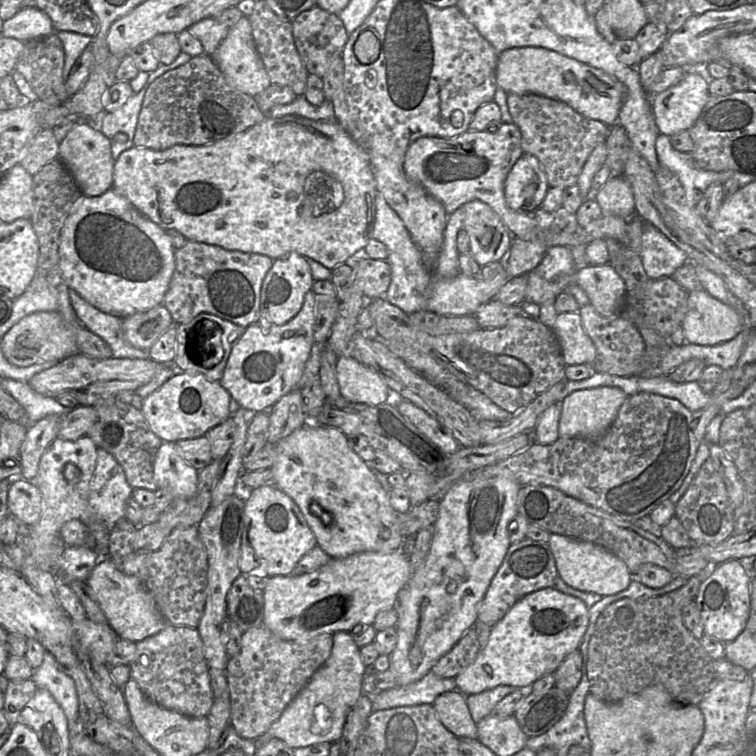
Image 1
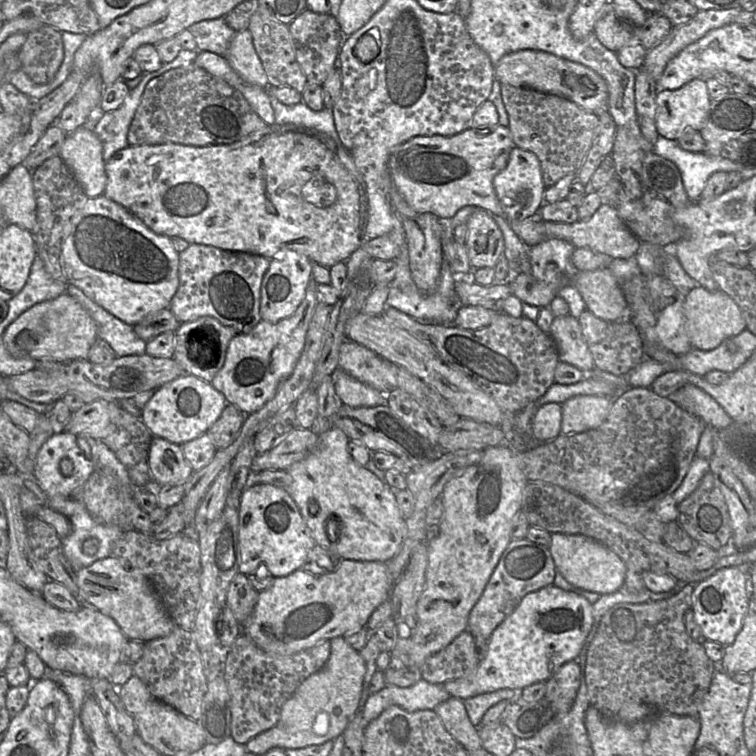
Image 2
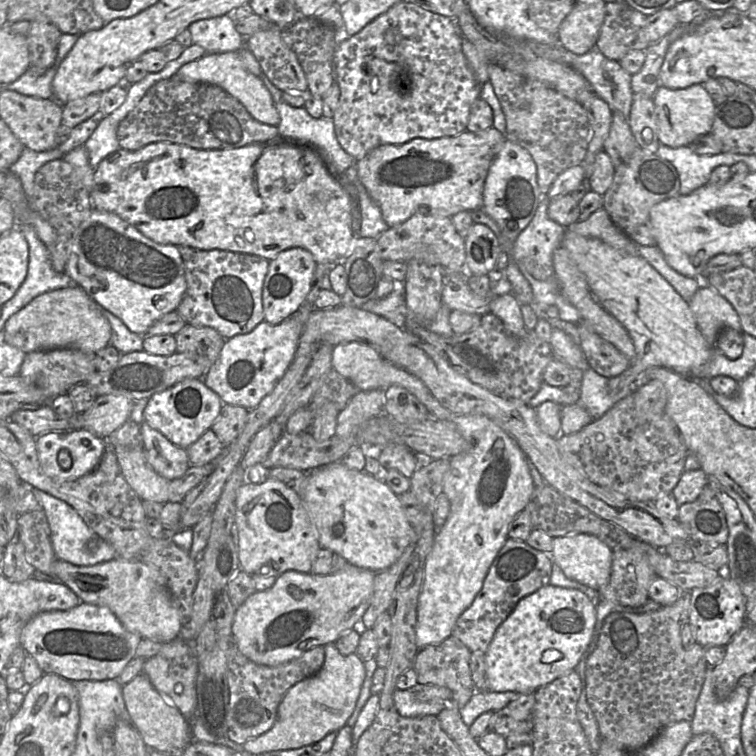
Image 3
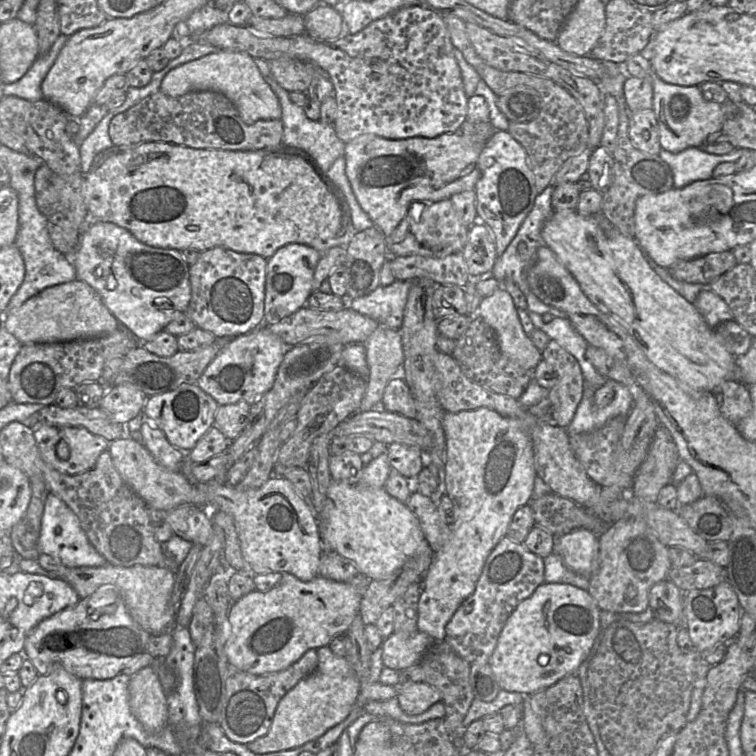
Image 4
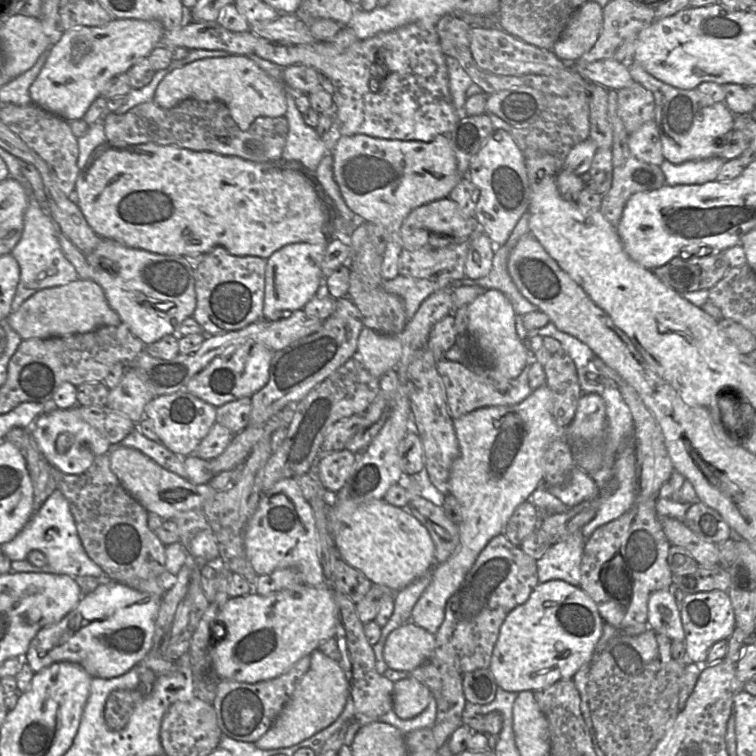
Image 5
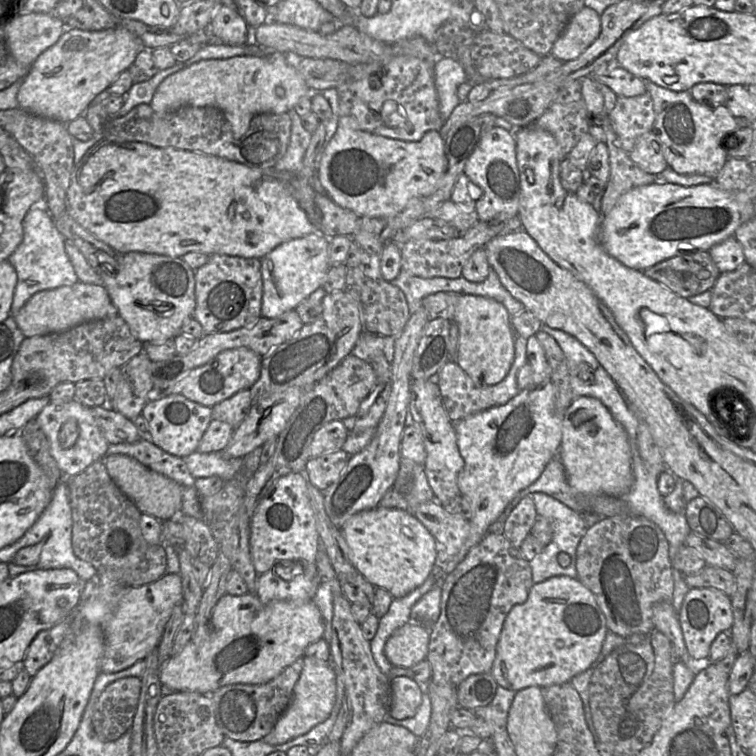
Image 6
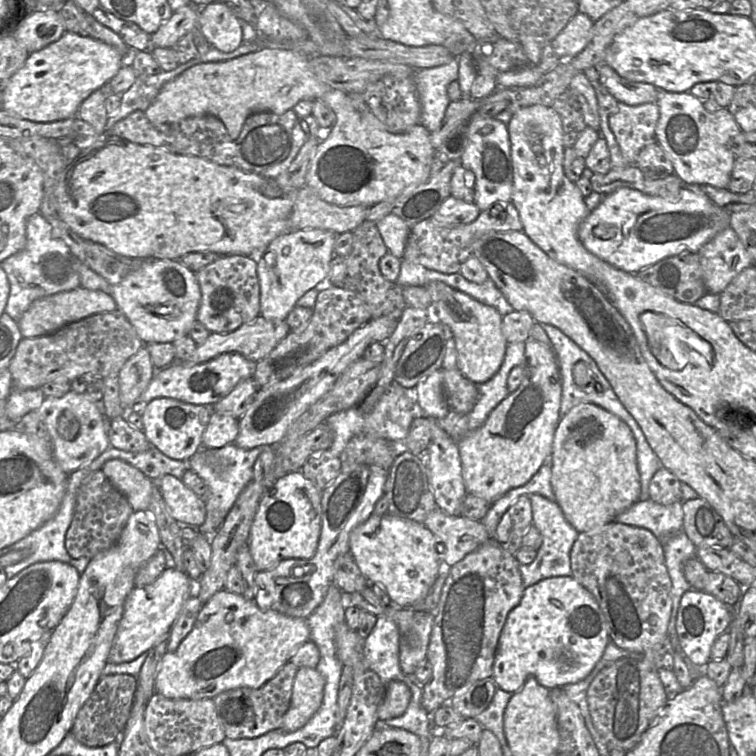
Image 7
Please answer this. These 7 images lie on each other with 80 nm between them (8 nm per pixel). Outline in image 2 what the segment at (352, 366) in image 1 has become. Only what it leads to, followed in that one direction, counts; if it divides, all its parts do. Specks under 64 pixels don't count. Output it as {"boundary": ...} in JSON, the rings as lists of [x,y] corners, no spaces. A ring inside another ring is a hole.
{"boundary":[[[337,367],[332,373],[336,392],[341,401],[351,407],[372,407],[384,404],[380,391],[362,383]]]}

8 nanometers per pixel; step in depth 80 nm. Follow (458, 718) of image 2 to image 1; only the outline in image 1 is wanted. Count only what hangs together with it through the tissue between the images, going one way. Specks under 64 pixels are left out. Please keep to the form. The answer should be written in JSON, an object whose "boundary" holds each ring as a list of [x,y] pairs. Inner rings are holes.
{"boundary":[[[458,690],[437,696],[433,708],[438,719],[457,738],[477,739],[477,724],[473,721],[465,695]]]}

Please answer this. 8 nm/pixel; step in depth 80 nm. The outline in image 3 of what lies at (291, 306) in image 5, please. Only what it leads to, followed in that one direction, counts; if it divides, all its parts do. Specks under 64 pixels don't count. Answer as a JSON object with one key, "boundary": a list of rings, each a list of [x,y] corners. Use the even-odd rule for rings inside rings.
{"boundary":[[[301,247],[283,250],[275,258],[269,260],[269,267],[262,288],[265,321],[271,324],[280,323],[305,302],[316,264],[313,255]]]}

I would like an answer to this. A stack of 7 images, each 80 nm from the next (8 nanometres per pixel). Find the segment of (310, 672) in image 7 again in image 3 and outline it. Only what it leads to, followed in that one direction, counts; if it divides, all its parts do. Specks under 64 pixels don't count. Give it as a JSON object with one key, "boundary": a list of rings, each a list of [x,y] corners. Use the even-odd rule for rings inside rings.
{"boundary":[[[334,643],[326,644],[324,650],[325,659],[321,669],[286,692],[278,706],[276,720],[271,729],[248,740],[243,745],[244,751],[257,755],[301,748],[314,744],[347,725],[365,679],[364,660],[356,653],[342,655]]]}

